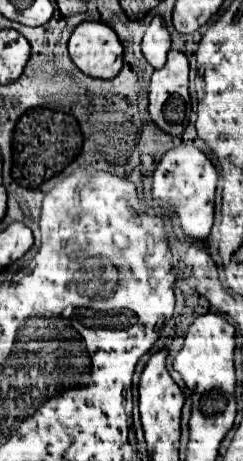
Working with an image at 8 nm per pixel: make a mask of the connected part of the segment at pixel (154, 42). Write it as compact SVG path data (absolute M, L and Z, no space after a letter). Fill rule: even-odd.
M153 16L145 36L143 36L143 56L153 68L161 68L165 64L167 52L171 48L171 36L163 24L161 16Z

